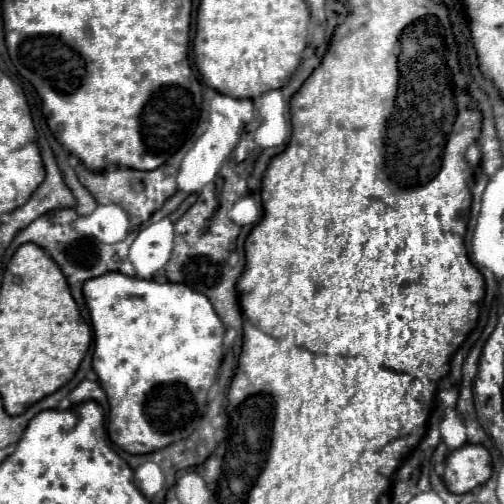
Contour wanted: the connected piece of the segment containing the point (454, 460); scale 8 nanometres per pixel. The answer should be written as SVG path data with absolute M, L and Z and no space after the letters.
M465 443L445 459L443 483L451 493L469 493L491 477L491 455L483 445Z

